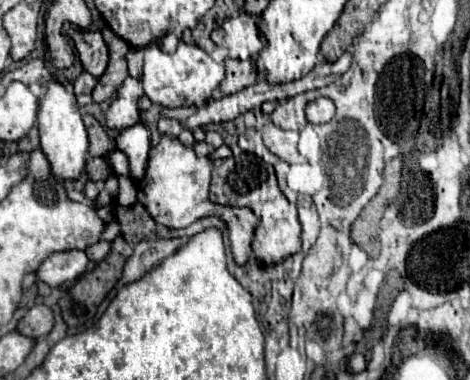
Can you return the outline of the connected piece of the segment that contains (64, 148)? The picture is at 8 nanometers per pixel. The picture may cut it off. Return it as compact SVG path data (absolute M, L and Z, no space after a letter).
M56 79L48 81L46 95L38 103L38 129L40 129L40 145L52 165L52 173L62 181L78 179L84 171L86 153L88 153L88 135L82 123L80 107L76 103L76 95L72 87L58 83Z

